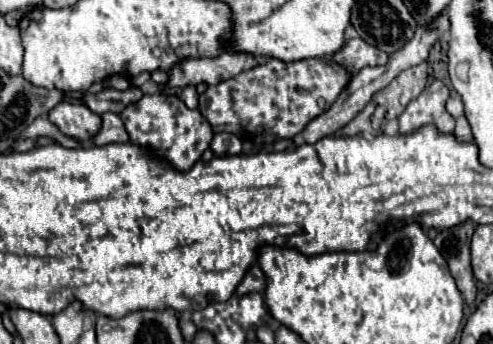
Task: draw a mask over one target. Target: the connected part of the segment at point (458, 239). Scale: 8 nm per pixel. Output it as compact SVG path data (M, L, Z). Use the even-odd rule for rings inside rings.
M465 222L461 226L453 226L449 230L439 232L435 238L435 246L439 248L441 256L447 260L449 272L453 274L457 288L461 290L467 304L473 304L477 296L477 286L475 286L471 256L469 256L473 228L475 228L473 222Z

